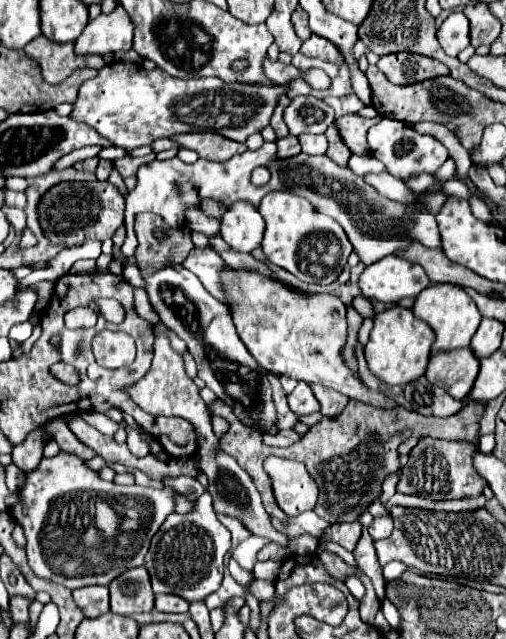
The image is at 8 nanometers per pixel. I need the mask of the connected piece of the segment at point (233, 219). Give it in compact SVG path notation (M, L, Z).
M233 203L221 219L221 237L239 253L251 253L261 247L265 221L251 203Z

